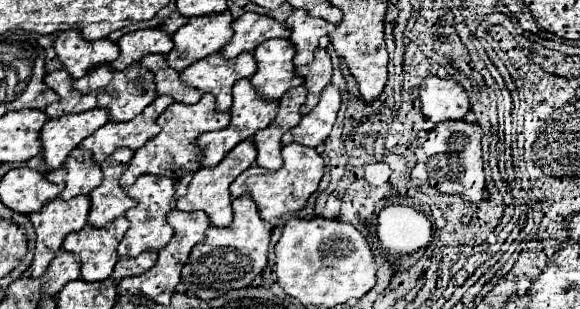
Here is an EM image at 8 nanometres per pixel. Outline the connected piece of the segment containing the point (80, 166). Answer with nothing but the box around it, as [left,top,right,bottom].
[49,149,101,199]

